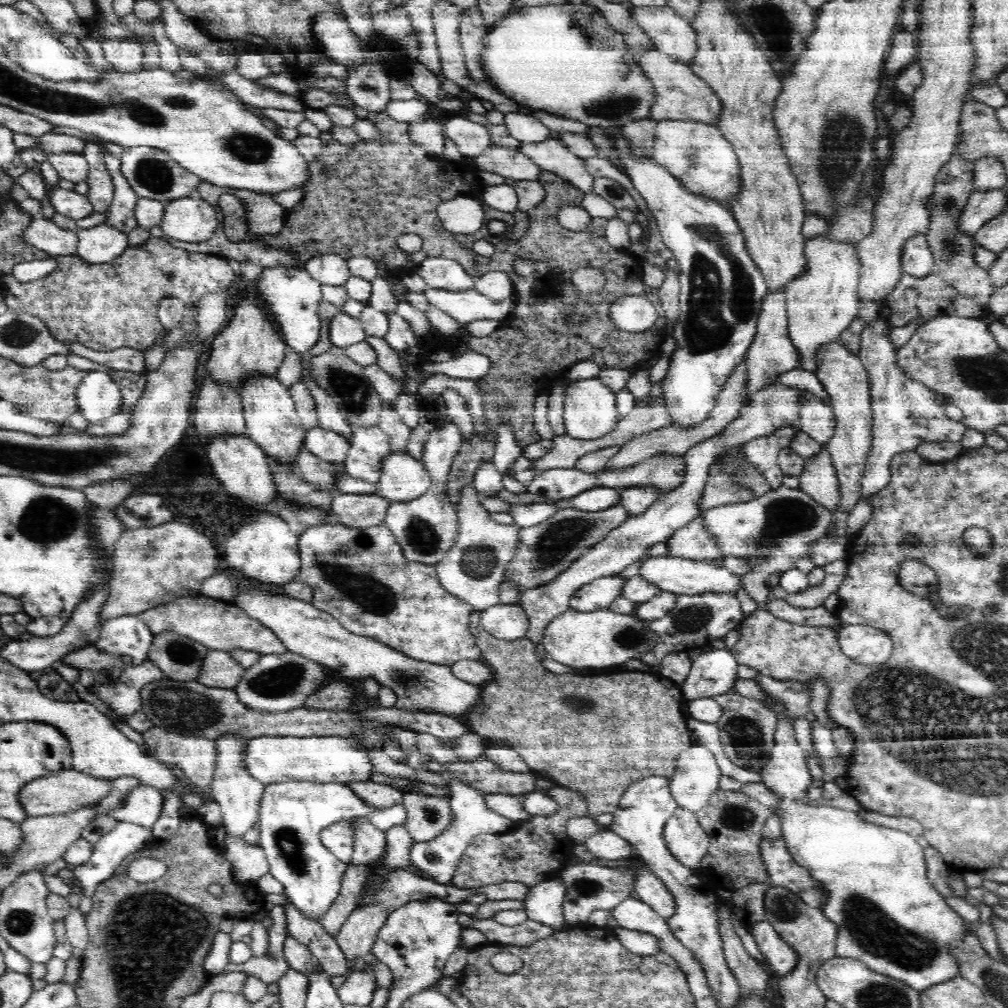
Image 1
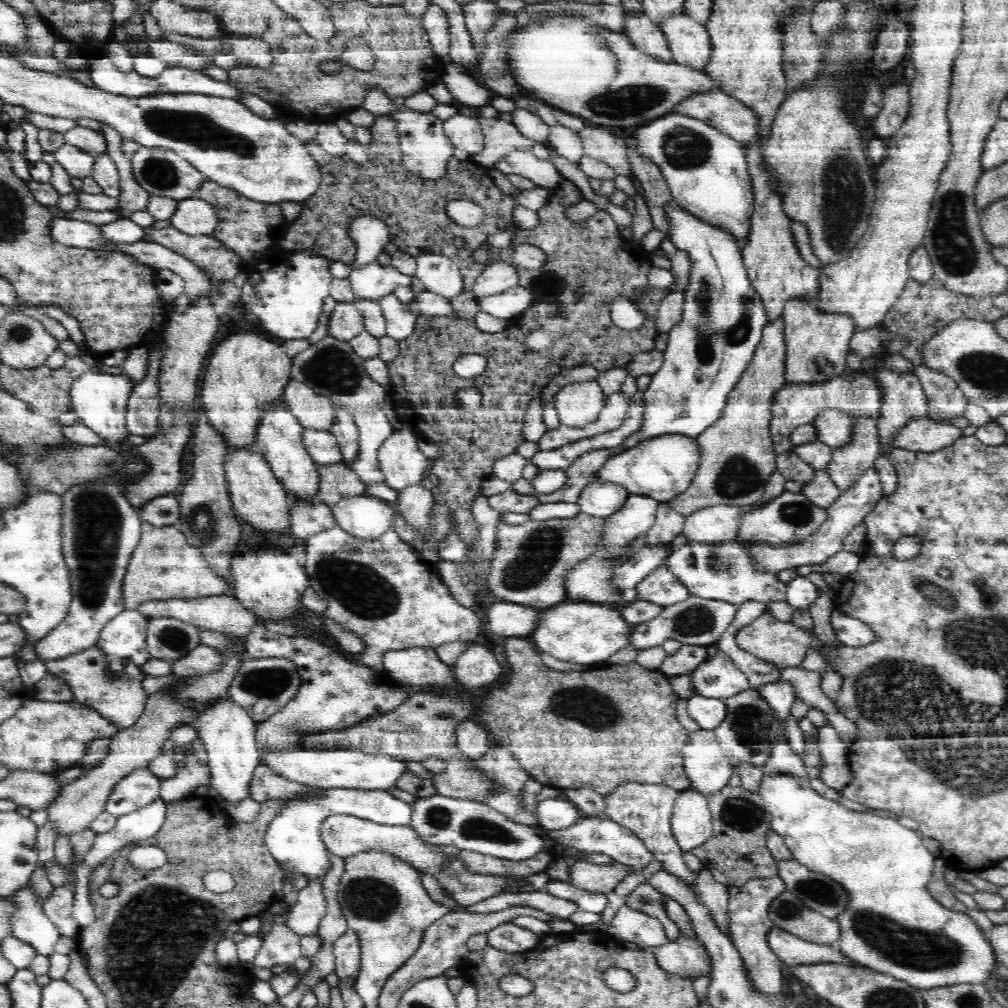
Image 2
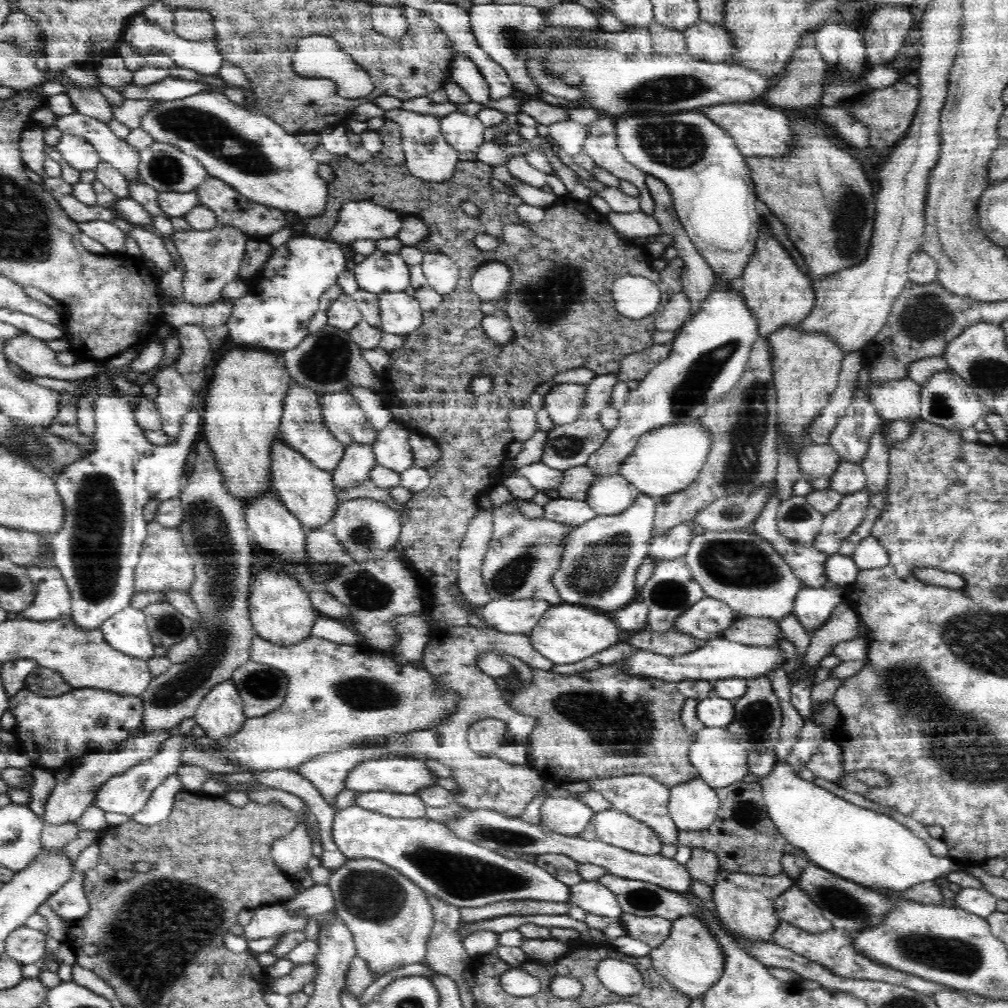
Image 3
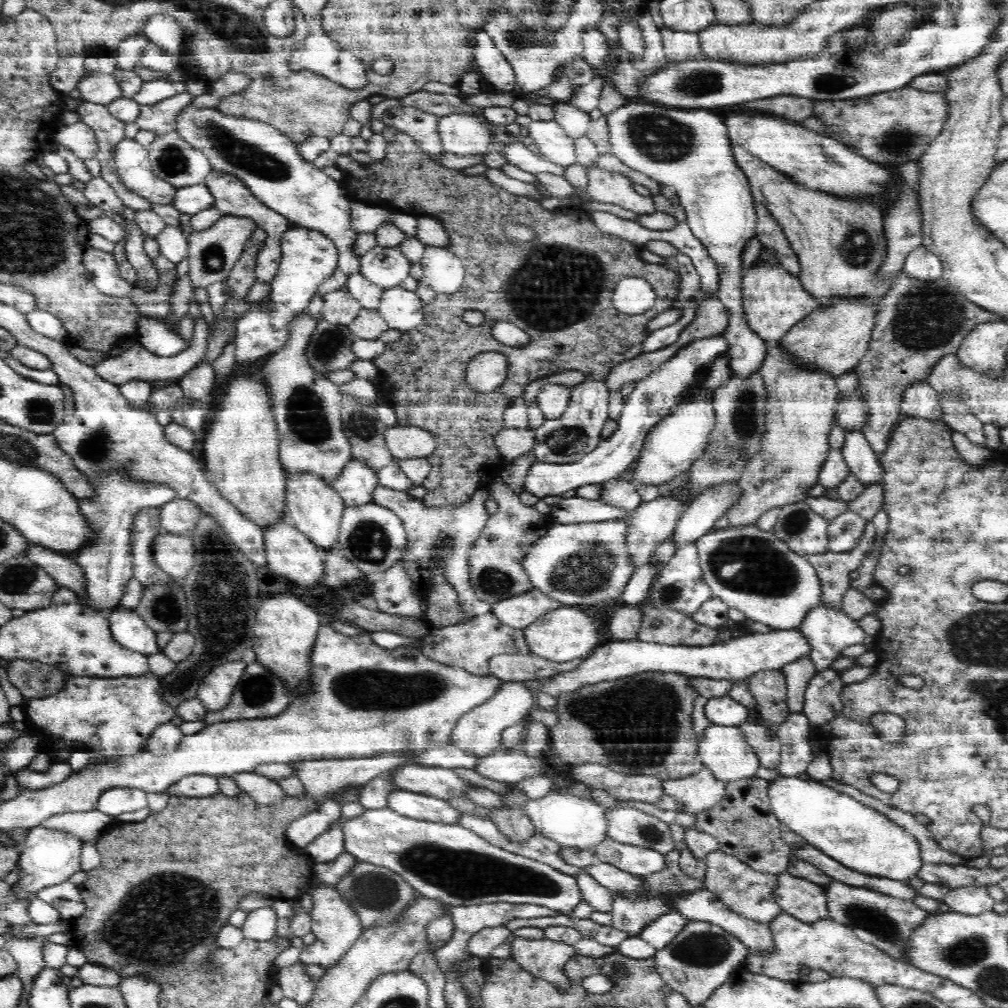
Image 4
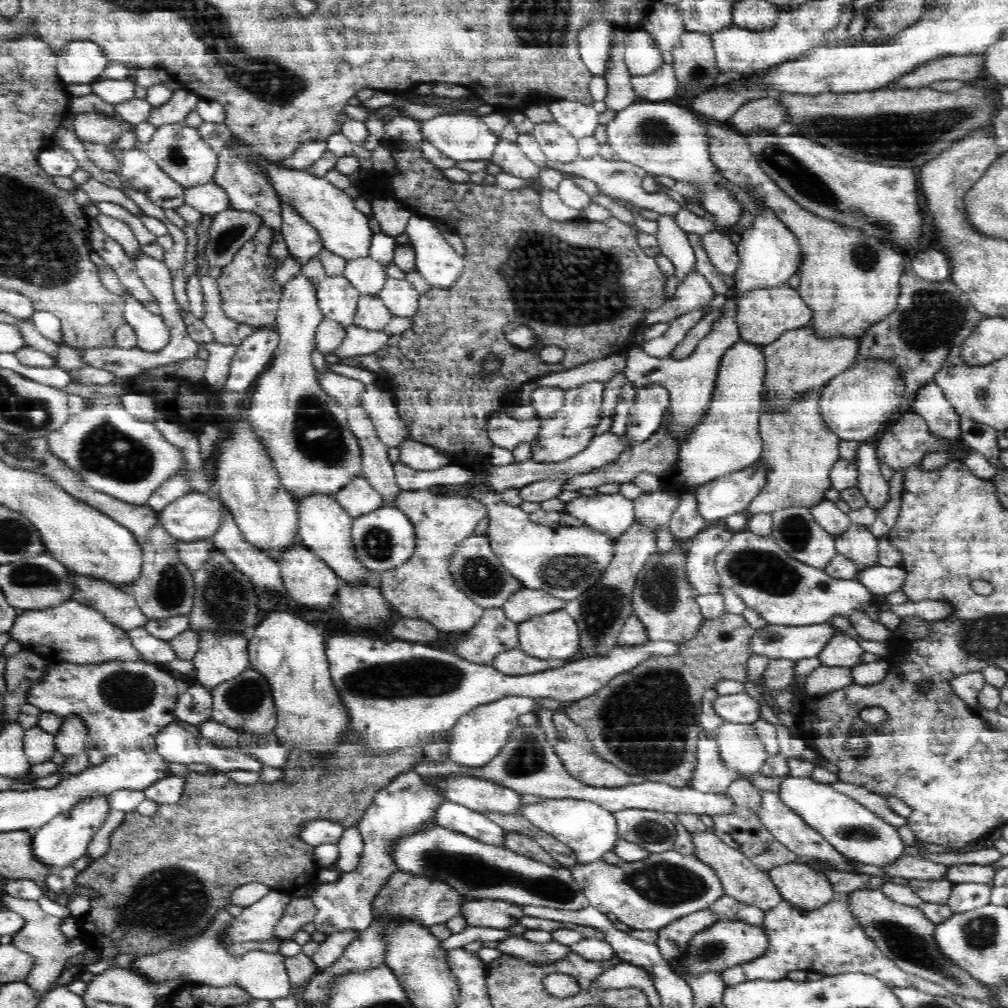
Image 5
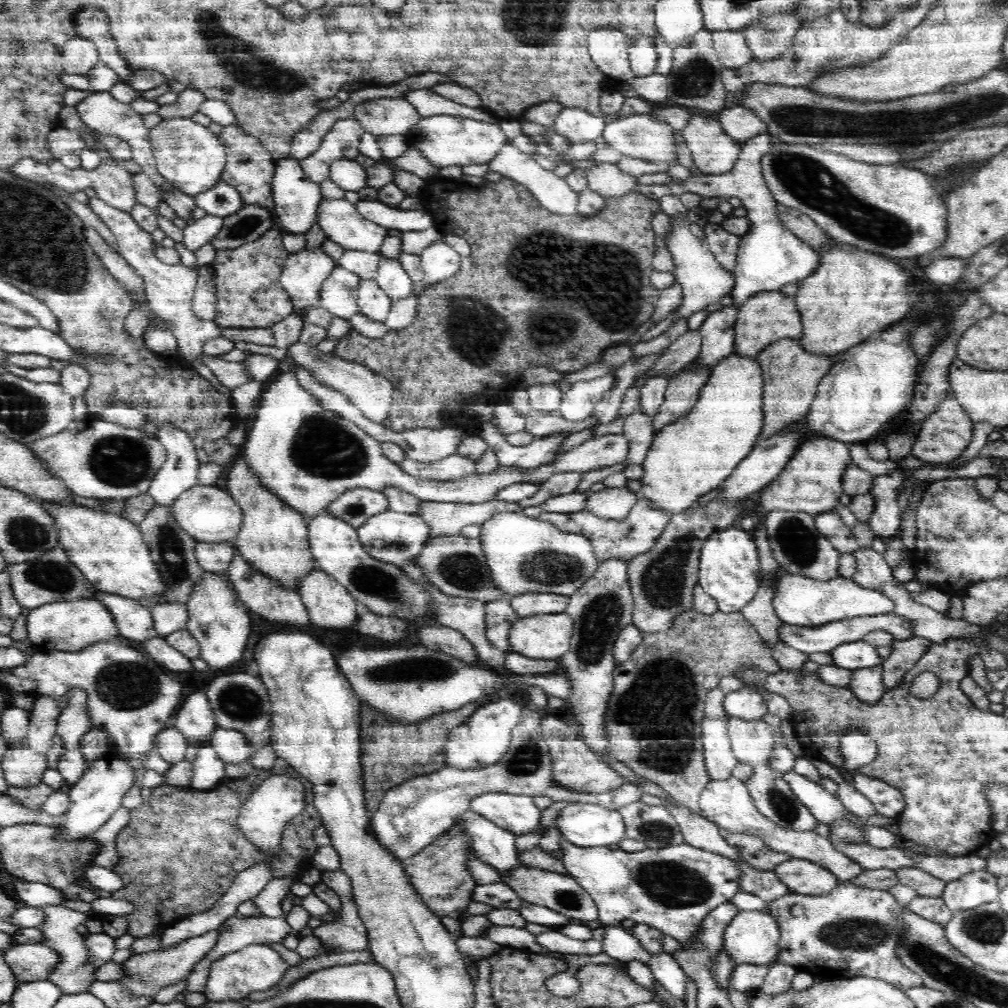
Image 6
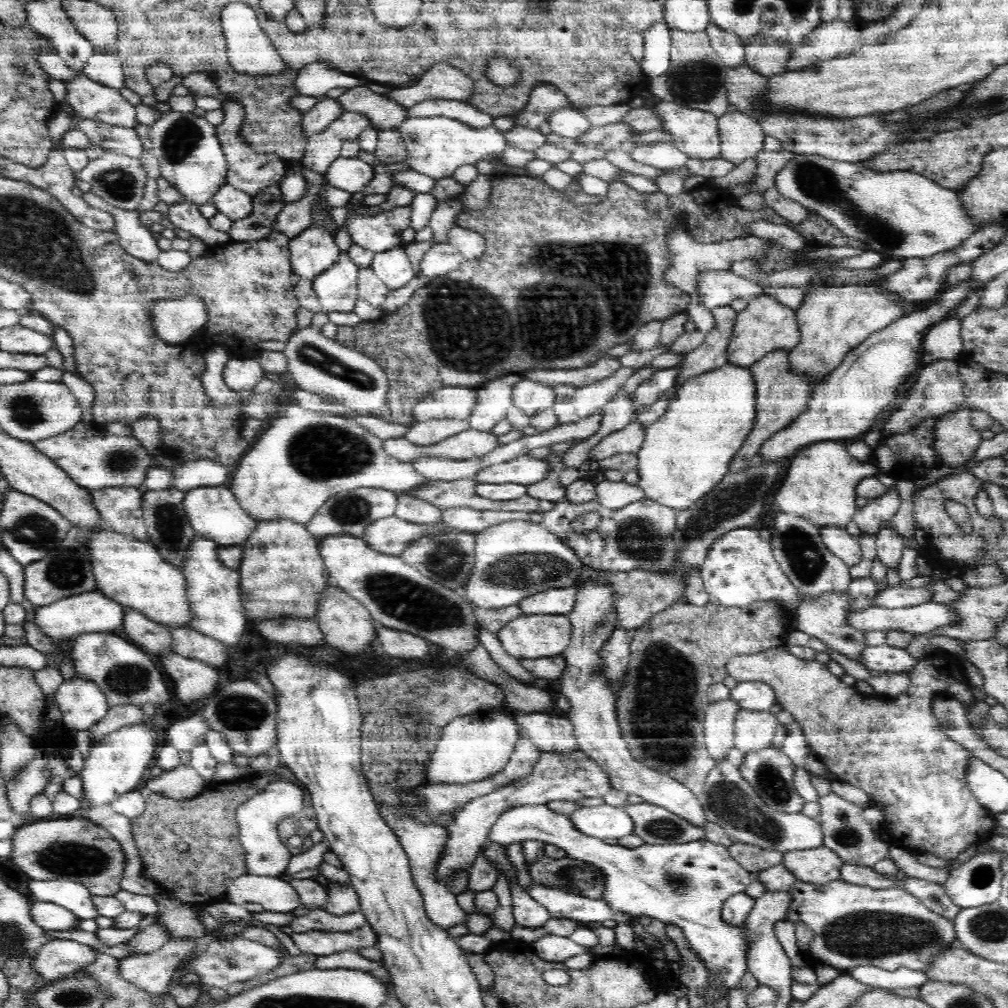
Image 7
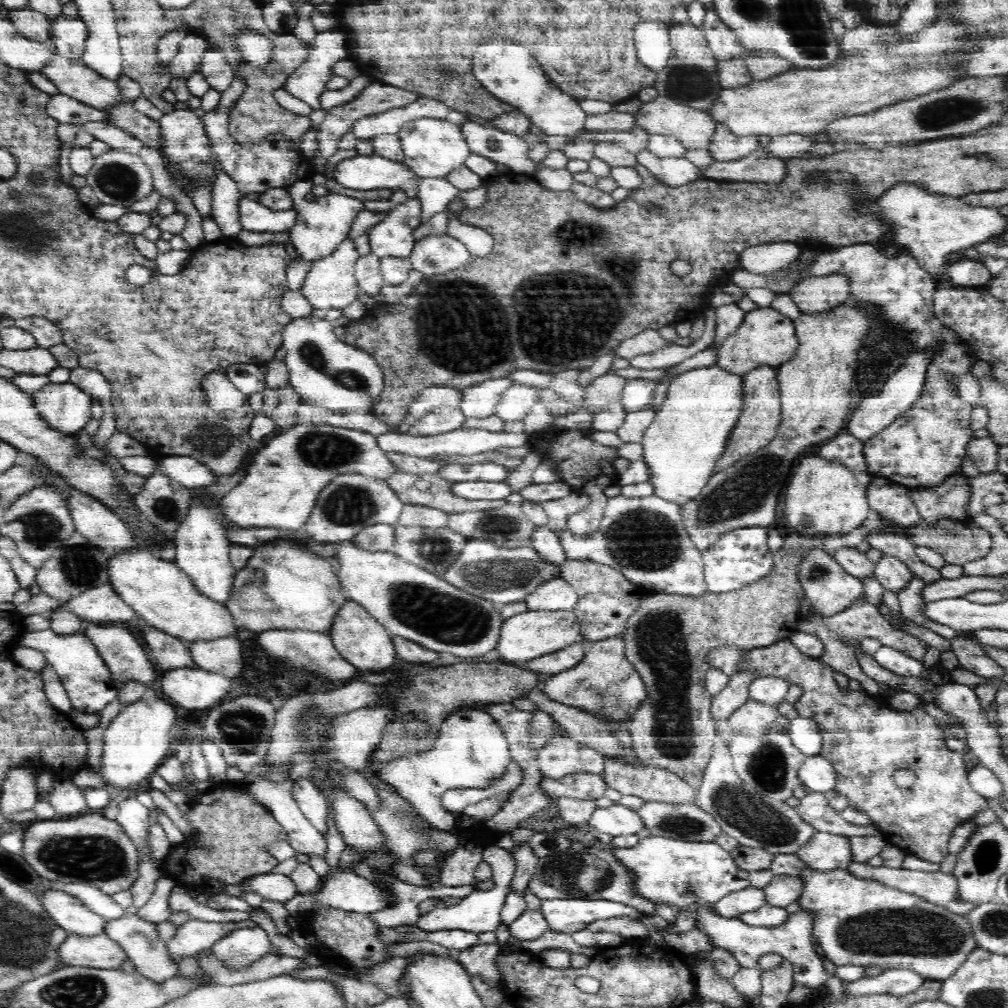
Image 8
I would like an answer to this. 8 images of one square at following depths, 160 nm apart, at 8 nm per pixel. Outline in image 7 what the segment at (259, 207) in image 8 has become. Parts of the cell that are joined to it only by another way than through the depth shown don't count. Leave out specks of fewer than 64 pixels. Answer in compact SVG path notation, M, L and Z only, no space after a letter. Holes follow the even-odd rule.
M228 184L218 190L210 203L216 206L218 213L222 213L234 221L246 218L254 210L252 196ZM307 184L307 194L298 203L286 205L274 220L274 230L282 232L290 239L298 237L300 233L311 226L312 206L322 190L321 185Z

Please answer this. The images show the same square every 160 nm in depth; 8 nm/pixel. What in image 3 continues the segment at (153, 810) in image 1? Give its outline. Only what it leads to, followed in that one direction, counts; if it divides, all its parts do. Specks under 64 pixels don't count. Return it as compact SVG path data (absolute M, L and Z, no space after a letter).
M176 734L166 739L161 746L161 751L153 757L140 761L131 769L125 770L122 774L113 776L102 788L97 792L95 798L95 806L106 812L116 812L116 814L127 814L133 816L143 809L148 803L152 794L166 780L174 779L176 768L181 765L180 750L181 742L187 736Z

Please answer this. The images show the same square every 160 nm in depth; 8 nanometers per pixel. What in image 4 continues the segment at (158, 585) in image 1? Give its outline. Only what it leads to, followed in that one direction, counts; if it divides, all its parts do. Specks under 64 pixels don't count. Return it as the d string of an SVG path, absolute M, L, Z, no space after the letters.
M164 532L154 537L152 556L156 566L170 578L182 580L194 562L194 545L189 534L172 535Z

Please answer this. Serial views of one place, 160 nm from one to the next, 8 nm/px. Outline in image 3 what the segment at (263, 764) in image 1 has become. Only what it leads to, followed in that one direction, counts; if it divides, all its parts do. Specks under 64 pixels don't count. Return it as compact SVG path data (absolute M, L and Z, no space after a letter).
M396 755L359 762L348 772L344 780L344 789L360 794L373 791L415 794L416 790L430 788L430 786L436 786L436 778L426 767L424 760Z

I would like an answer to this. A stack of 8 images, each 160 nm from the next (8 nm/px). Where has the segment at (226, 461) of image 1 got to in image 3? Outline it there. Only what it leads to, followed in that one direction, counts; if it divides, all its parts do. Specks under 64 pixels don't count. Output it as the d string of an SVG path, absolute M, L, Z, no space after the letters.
M270 490L264 498L254 500L250 504L245 505L245 521L248 530L252 534L252 540L256 540L262 548L272 550L278 558L288 560L288 562L304 562L306 560L306 551L304 550L304 542L308 540L310 528L303 526L290 511L283 506L282 502L278 502L278 498L274 496L275 491Z

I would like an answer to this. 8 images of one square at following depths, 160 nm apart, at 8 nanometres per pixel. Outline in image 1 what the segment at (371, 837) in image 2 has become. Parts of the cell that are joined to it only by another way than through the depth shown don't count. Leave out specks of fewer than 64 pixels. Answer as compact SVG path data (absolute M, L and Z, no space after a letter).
M341 821L322 829L321 841L330 852L342 862L350 864L353 842L356 839L356 823Z

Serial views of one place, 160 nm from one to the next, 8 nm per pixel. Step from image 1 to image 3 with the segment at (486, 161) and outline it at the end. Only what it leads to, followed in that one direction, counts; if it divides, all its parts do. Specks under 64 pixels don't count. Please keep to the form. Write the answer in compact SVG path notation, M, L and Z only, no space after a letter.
M524 153L512 156L506 161L505 166L512 176L528 185L540 189L549 186L559 199L568 196L567 188L557 174L545 174L542 170L538 170L528 162Z

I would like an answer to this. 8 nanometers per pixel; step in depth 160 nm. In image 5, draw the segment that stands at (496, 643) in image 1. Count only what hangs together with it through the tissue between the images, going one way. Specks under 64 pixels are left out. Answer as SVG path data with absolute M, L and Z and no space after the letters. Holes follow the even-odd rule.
M725 612L722 616L705 619L697 626L695 635L676 644L678 652L672 656L647 658L629 672L612 678L607 686L593 696L575 701L564 713L586 731L587 741L600 758L632 776L643 776L645 781L665 783L672 788L688 788L693 784L697 767L697 746L702 730L700 716L702 699L708 690L722 680L747 681L747 663L752 655L752 636L757 631L743 615ZM614 716L650 716L650 718L614 718Z

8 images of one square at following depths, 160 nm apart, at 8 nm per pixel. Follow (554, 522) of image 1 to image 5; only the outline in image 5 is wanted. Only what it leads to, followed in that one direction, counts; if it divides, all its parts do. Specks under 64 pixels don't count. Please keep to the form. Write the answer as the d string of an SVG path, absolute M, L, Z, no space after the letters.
M474 534L460 542L457 551L451 557L450 571L456 587L485 609L500 608L514 592L522 588L521 584L511 578L498 562L498 557L491 550L490 539L486 534Z

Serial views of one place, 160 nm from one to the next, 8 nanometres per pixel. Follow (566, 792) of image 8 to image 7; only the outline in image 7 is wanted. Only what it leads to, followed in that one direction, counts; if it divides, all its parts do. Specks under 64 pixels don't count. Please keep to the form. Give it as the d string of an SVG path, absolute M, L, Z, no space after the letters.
M578 749L573 753L542 752L540 760L526 776L520 777L520 780L512 785L466 803L455 813L452 822L445 826L448 838L445 842L444 854L435 868L437 880L448 887L450 878L458 870L470 870L478 852L482 850L484 842L488 839L492 825L502 812L508 811L509 808L522 805L546 805L554 800L575 802L583 798L604 797L610 790L608 775L584 751Z

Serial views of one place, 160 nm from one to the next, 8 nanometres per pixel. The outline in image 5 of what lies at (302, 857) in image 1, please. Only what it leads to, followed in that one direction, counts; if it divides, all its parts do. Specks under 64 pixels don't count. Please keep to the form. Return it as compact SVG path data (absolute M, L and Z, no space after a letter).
M452 802L438 808L436 821L436 826L462 832L489 846L504 846L508 836L508 831L490 820L488 816Z

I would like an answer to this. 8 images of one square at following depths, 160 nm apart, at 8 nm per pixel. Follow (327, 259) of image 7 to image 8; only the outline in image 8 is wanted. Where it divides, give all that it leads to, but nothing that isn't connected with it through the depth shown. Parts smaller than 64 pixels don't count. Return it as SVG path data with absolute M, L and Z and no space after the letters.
M299 183L289 188L288 192L291 194L296 213L295 226L289 231L290 249L304 260L314 261L330 256L350 236L350 232L353 230L353 220L365 211L364 202L355 196L332 193L308 202L305 198L306 187Z

